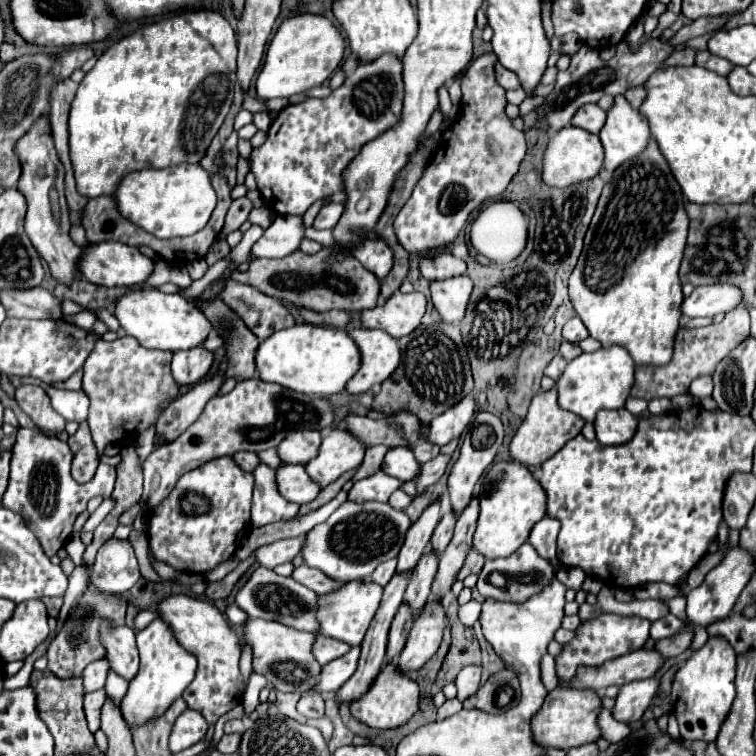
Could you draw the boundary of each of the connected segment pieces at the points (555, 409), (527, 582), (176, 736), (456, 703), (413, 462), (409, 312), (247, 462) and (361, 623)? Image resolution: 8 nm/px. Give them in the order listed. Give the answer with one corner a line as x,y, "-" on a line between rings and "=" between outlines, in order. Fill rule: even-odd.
555,389
539,391
531,401
531,407
529,407
529,413
527,413
525,421
521,423
521,427
517,429
517,433
515,433
513,441
511,441
511,447
509,447
511,457
517,463
523,463
527,467
541,465
543,461
553,457
569,439
579,435
583,425
585,425
585,421
579,419
579,415
571,415
571,411
563,411
559,407
=
523,543
511,557
505,557
505,559
493,559
493,561
487,561
483,571
479,573
479,581
477,581
477,589
483,597
493,597
493,599
499,599
499,601
513,601
513,603
523,603
527,601
535,591
541,591
549,579
553,577
553,567
541,559
537,555
537,551
531,547
531,543
-
491,573
503,573
505,575
505,585
503,587
497,587
491,583
=
185,709
183,715
179,715
179,719
175,719
175,727
171,731
171,751
183,751
195,743
199,743
205,733
207,733
207,721
203,719
203,715
199,715
199,711
191,711
=
455,697
455,699
447,699
441,707
439,707
439,713
437,713
437,719
447,719
447,717
451,717
451,715
455,715
455,713
459,713
463,709
463,705
461,705
461,701
=
393,447
385,455
383,471
387,471
391,477
397,477
399,481
415,481
419,475
419,465
413,451
407,447
=
401,293
391,295
383,307
373,307
363,311
361,323
367,329
383,329
395,339
401,339
415,331
425,315
427,299
423,293
=
241,451
235,455
235,461
239,463
239,467
243,471
253,471
255,463
261,463
261,459
257,457
257,453
249,453
249,451
=
351,581
335,593
321,595
319,597
319,609
317,609
317,619
321,623
321,633
329,635
329,637
335,637
335,639
341,639
349,645
361,645
375,611
379,609
381,593
383,593
383,587
379,587
377,583

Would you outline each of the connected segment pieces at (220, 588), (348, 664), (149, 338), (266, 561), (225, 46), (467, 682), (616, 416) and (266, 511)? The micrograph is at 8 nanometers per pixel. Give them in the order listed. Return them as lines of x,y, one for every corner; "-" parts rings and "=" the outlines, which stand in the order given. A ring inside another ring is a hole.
251,555
249,559
241,561
241,563
237,565
237,569
233,569
225,579
221,579
221,581
217,581
217,583
209,583
205,597
207,597
209,601
217,601
217,599
229,597
229,595
231,595
231,589
237,585
237,581
241,579
241,575
243,575
253,563
255,563
255,557
=
351,647
351,651
323,667
321,673
321,685
315,687
315,691
339,691
341,685
355,673
357,669
357,659
359,659
361,647
=
151,287
133,289
123,297
119,297
115,301
115,317
119,319
121,329
129,337
135,337
141,347
163,349
173,353
181,349
199,347
211,331
211,323
207,321
207,317
199,309
195,309
185,297
167,295
=
295,537
295,539
281,539
269,545
263,545
255,551
257,563
267,567
267,569
275,569
281,563
291,561
295,555
301,553
303,549
303,539
305,537
=
193,11
147,25
113,43
79,83
69,113
69,147
77,191
85,197
111,195
119,181
139,169
199,163
229,113
237,71
237,37
217,11
=
469,665
469,667
461,669
461,673
459,673
457,679
455,679
457,697
459,697
461,701
465,701
465,699
469,699
471,695
475,695
477,689
481,687
479,679
481,679
481,667
479,667
479,665
=
625,407
615,411
599,411
599,415
595,417
597,441
603,445
623,445
635,435
637,421
639,419
=
261,463
253,471
253,475
255,475
253,509
251,509
253,527
263,527
275,521
287,521
297,515
299,505
279,497
279,491
275,487
275,471
271,467

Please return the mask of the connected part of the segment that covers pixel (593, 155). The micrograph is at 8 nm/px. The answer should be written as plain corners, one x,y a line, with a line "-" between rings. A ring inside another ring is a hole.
567,125
565,129
557,131
545,149
543,157
543,181
551,187
571,187
575,183
593,179
603,169
603,145
597,135

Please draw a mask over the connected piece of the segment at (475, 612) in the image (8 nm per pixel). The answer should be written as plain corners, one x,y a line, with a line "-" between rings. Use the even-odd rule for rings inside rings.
471,599
469,603
465,603
459,609
459,619
463,621
463,625
473,625
479,619
479,613
481,613
481,603
475,601
475,599

